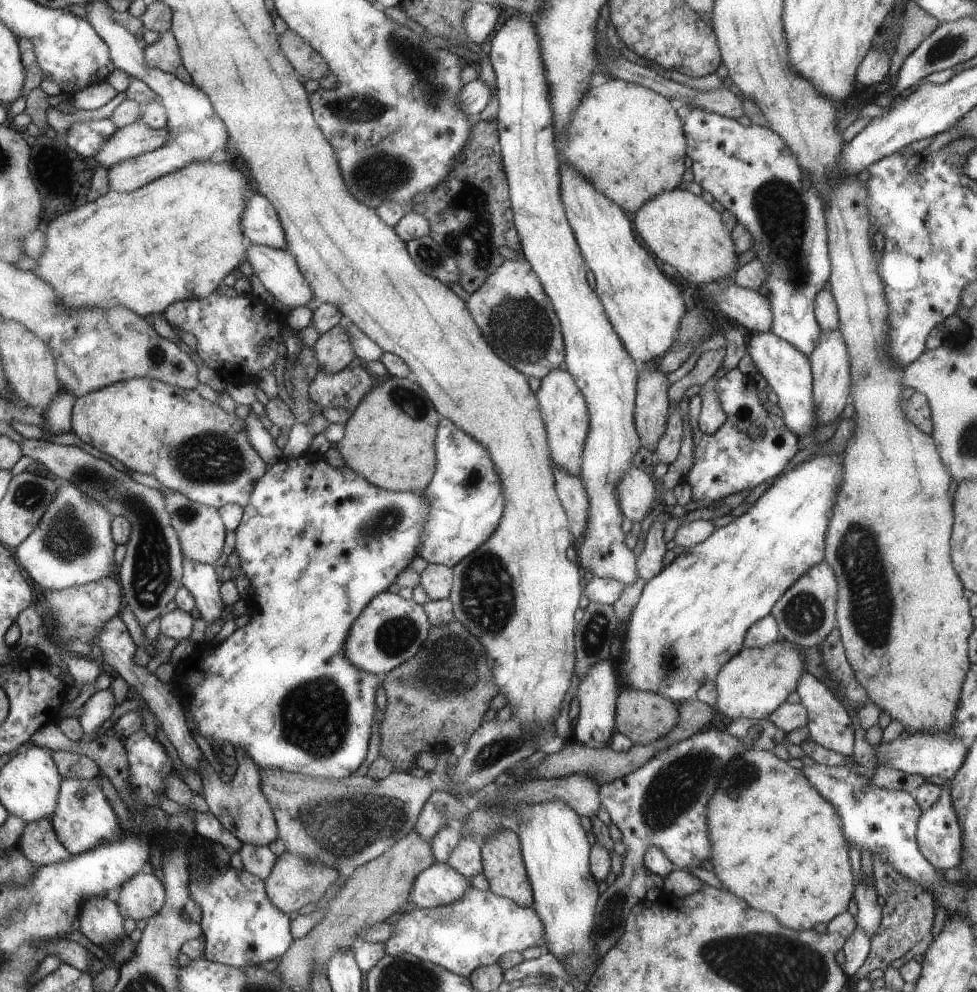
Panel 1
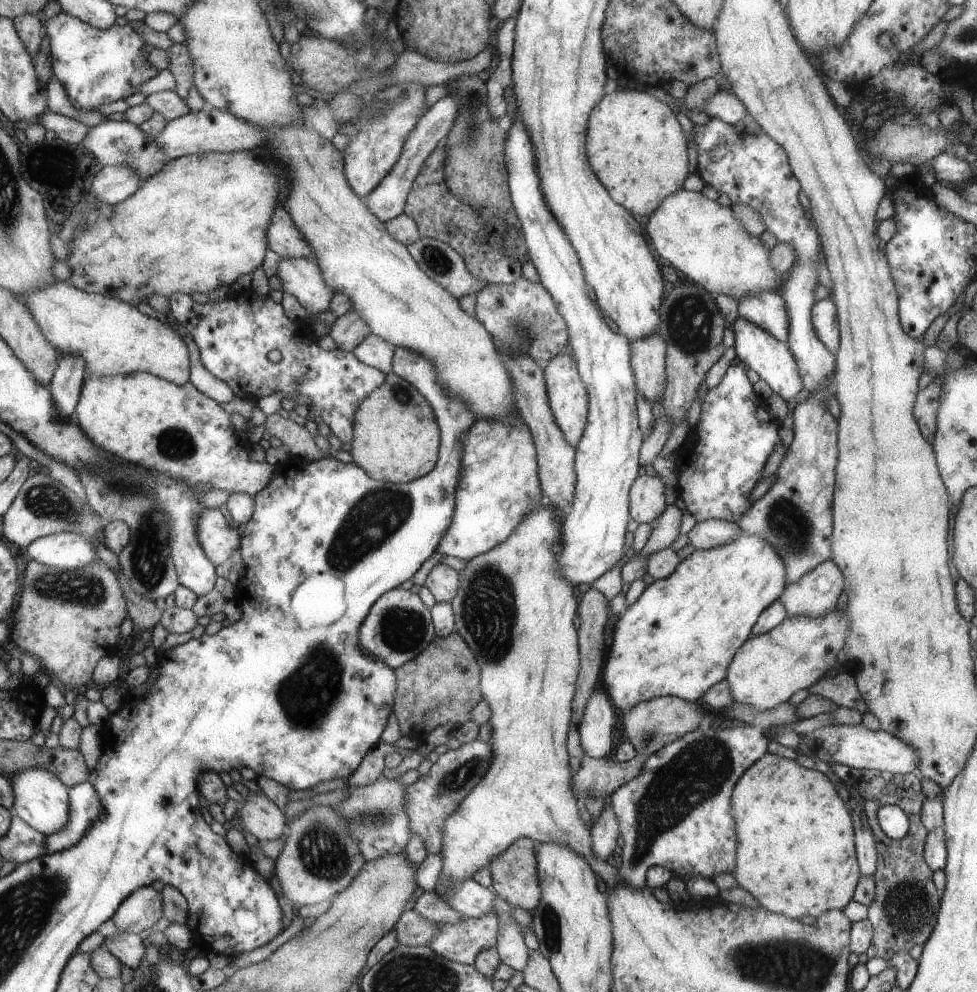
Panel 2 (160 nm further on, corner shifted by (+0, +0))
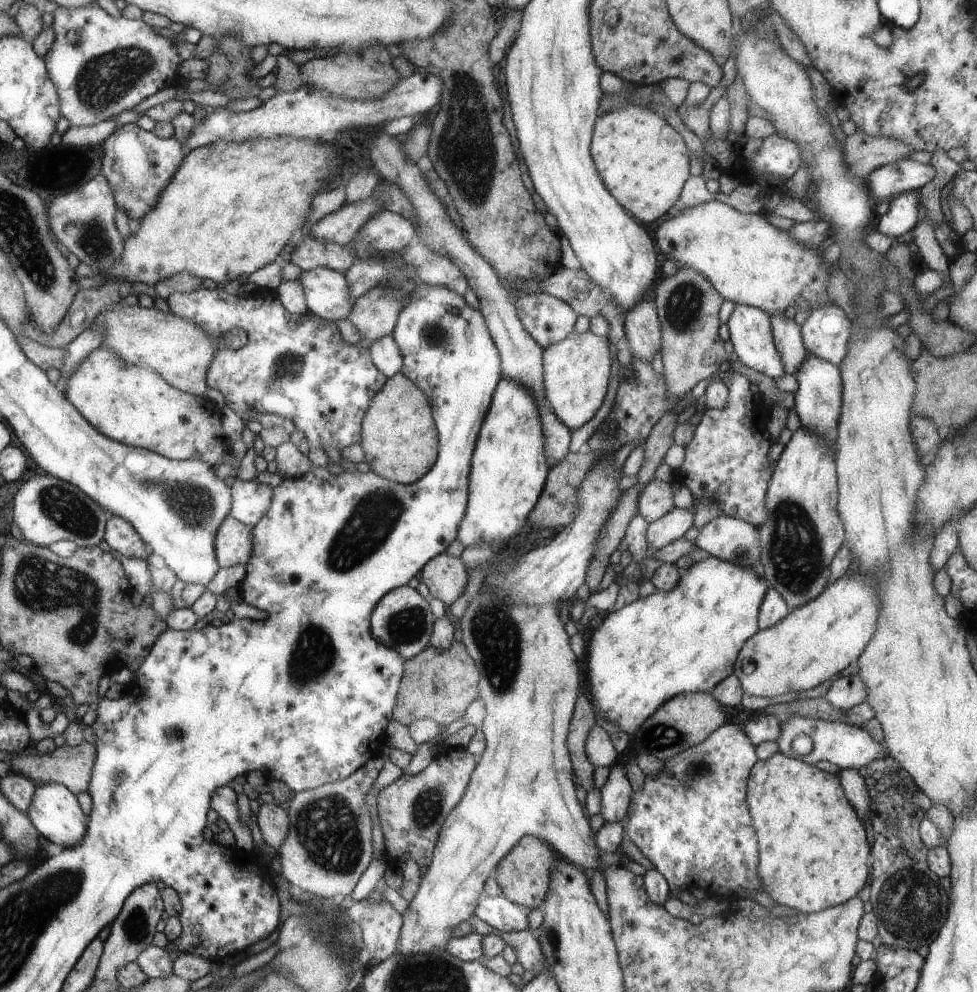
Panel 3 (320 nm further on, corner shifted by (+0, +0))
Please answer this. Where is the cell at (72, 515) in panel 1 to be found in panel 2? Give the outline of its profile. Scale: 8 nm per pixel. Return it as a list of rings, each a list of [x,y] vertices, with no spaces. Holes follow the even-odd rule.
[[[67,532],[36,539],[24,548],[23,555],[64,570],[84,568],[99,559],[89,539]]]

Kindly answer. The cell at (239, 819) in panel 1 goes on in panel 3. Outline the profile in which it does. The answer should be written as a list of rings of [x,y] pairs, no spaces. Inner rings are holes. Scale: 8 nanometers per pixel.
[[[264,803],[256,818],[267,846],[276,850],[282,847],[291,828],[288,812],[275,803]]]

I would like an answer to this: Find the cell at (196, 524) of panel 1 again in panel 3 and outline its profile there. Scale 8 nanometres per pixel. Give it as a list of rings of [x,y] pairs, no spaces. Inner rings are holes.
[[[228,515],[216,536],[219,566],[230,568],[249,562],[253,552],[253,528]]]

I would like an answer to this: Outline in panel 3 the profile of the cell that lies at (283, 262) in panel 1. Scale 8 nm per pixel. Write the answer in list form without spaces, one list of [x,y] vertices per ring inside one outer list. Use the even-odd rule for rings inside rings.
[[[318,267],[303,272],[298,281],[304,287],[308,312],[333,323],[351,316],[355,298],[345,273]]]

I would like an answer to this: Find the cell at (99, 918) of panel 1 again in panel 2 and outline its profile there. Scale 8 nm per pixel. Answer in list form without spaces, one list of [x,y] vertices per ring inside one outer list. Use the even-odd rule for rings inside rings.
[[[115,933],[105,938],[104,944],[126,966],[129,966],[133,970],[141,966],[146,947],[142,944],[139,935],[131,935],[128,933],[118,935]]]

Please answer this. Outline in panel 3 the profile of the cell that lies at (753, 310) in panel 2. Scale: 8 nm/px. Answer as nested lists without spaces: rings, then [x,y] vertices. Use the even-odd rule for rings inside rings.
[[[769,315],[772,320],[772,328],[775,337],[775,344],[782,354],[783,364],[786,372],[796,378],[800,365],[805,362],[807,350],[803,345],[801,328],[793,320],[787,320],[782,315]]]

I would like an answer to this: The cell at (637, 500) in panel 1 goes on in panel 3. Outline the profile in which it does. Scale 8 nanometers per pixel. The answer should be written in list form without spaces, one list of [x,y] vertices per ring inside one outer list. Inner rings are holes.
[[[655,478],[647,484],[640,493],[638,508],[640,516],[648,523],[668,514],[674,508],[674,492],[670,483]]]

